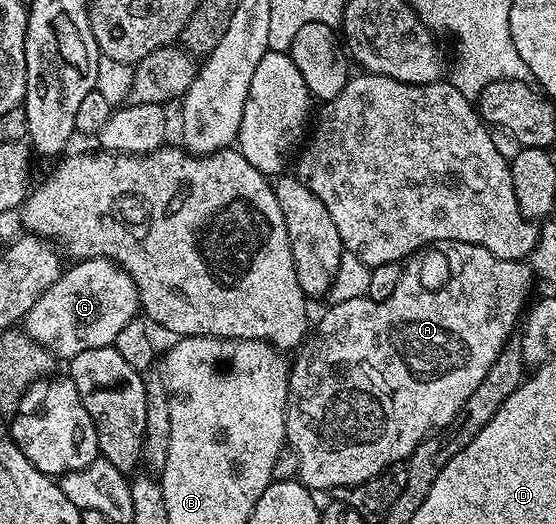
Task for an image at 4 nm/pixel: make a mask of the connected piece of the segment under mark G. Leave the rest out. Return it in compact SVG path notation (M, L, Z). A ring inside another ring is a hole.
M82 259L71 264L73 267L61 270L58 281L34 301L30 313L26 313L22 320L22 330L38 345L42 345L51 355L67 361L78 353L86 353L86 349L102 349L113 346L118 332L137 318L141 310L138 289L134 281L116 263L108 259Z

